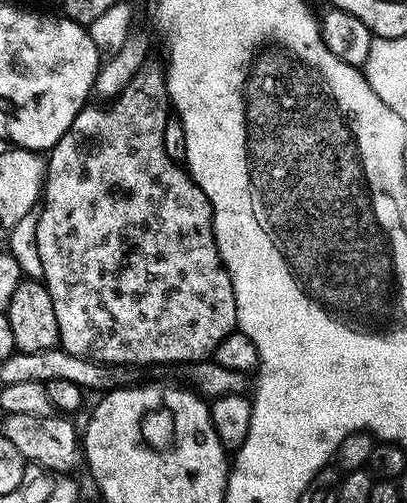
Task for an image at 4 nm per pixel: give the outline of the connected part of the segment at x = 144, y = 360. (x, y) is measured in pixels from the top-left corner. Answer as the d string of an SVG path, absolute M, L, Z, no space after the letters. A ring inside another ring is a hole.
M131 78L131 80L129 80L129 81L128 81L128 84L127 84L127 87L126 87L126 88L124 88L124 90L123 90L123 91L122 91L122 92L120 92L120 93L119 93L119 94L118 94L118 96L117 96L117 97L116 97L116 98L114 98L114 99L113 99L113 101L111 101L111 102L110 102L110 103L109 103L109 104L102 104L102 105L106 105L106 106L93 106L93 104L87 104L87 105L85 105L85 106L83 106L83 107L82 107L82 111L80 111L80 112L79 112L79 113L78 113L78 114L77 114L77 116L76 116L76 117L74 117L74 123L73 123L73 124L72 124L72 125L70 125L70 130L69 130L69 131L68 131L68 132L64 132L64 136L63 136L63 137L62 137L62 138L61 138L61 139L60 139L60 140L59 140L59 141L58 141L58 142L56 142L56 143L53 143L53 146L52 146L52 149L54 149L54 151L52 151L52 152L51 152L51 154L50 154L50 158L49 158L49 154L48 154L48 161L47 161L47 162L46 162L46 163L45 163L45 166L44 166L44 205L43 205L43 206L42 206L42 207L41 207L41 210L42 210L42 209L43 209L43 210L42 210L42 215L40 215L40 214L41 214L41 210L40 210L40 213L39 213L39 214L38 214L38 215L37 215L37 218L38 218L38 217L39 217L39 218L38 218L38 227L36 227L36 228L35 228L35 230L34 230L34 242L35 242L35 244L36 244L36 245L38 245L38 262L39 262L39 264L40 264L40 265L42 265L42 274L43 274L43 276L42 276L42 275L41 275L41 277L42 277L42 278L43 278L43 279L44 279L44 285L45 285L45 288L46 288L46 290L47 290L47 291L48 291L48 293L50 293L50 296L51 296L51 300L52 300L52 307L53 307L53 308L55 308L55 312L56 312L56 321L57 321L57 323L58 323L58 325L59 325L59 338L58 338L58 341L59 341L59 343L60 343L60 346L61 346L61 349L62 349L62 350L63 350L63 351L65 351L65 353L68 353L68 354L73 354L73 355L74 355L74 356L76 356L76 357L80 357L80 358L86 358L86 359L87 359L87 360L88 360L88 361L92 361L92 362L99 362L99 363L105 363L105 364L106 364L106 365L107 365L107 366L110 366L110 367L115 367L115 368L129 368L129 367L128 367L128 366L158 366L158 365L160 365L160 364L161 364L161 362L182 362L182 363L181 363L181 364L189 364L189 363L192 363L192 362L204 362L204 361L207 361L207 359L209 359L209 358L210 358L210 357L211 357L211 355L213 355L213 352L214 352L214 350L215 350L215 349L216 349L216 348L217 348L217 346L218 346L218 345L219 345L219 344L220 344L220 340L224 340L224 336L228 336L228 335L229 335L229 334L232 334L232 333L235 333L235 330L236 330L236 327L237 327L237 325L238 325L238 315L237 315L237 314L236 314L236 292L235 292L235 290L234 290L234 289L233 289L233 288L232 288L232 280L231 280L231 279L230 279L230 274L229 274L229 272L228 272L228 271L227 271L227 270L226 270L226 266L225 266L225 265L224 265L224 263L222 263L222 251L221 251L221 250L219 250L219 249L218 249L218 245L217 245L217 244L216 244L216 240L215 240L215 239L214 239L214 213L213 213L213 212L212 212L212 204L211 204L211 203L210 203L210 201L209 201L209 200L208 200L208 196L204 196L204 192L203 192L203 191L202 191L202 189L201 189L201 188L200 188L200 187L198 187L198 185L196 185L196 183L194 183L194 180L193 180L193 178L191 178L191 177L190 177L190 175L189 175L189 173L187 173L187 171L186 171L186 170L185 170L185 169L183 169L183 167L182 167L182 166L181 166L181 165L179 165L179 163L178 163L178 162L177 162L177 161L176 161L176 159L174 159L174 158L173 158L173 157L172 157L172 156L168 156L168 152L167 152L167 151L166 151L166 149L165 149L165 148L164 148L164 128L165 128L165 127L166 127L166 121L168 121L168 119L169 119L169 118L170 118L170 117L172 117L172 103L171 103L171 101L170 101L170 93L169 93L169 92L168 92L168 88L167 88L167 87L166 87L166 82L136 82L136 81L135 81L135 80L133 80L133 79L132 79L132 78Z

